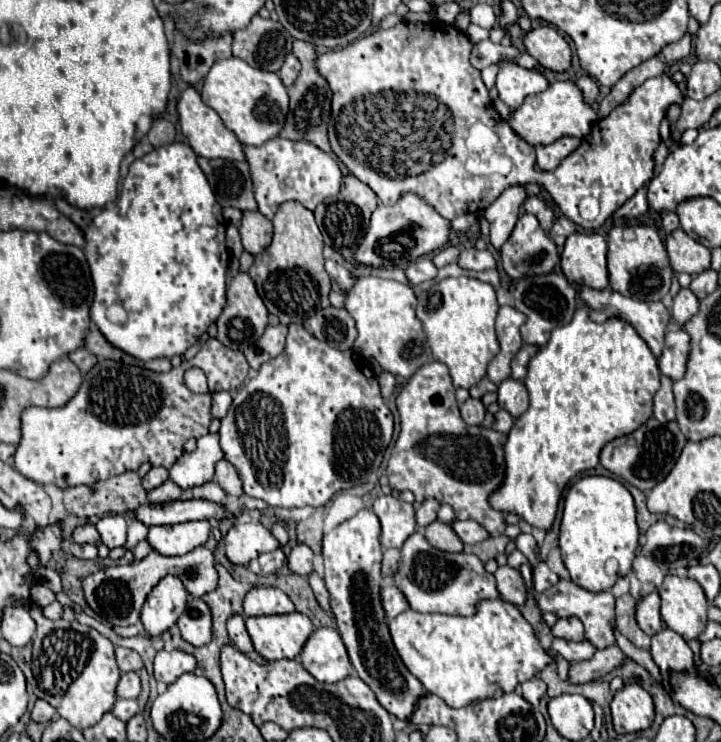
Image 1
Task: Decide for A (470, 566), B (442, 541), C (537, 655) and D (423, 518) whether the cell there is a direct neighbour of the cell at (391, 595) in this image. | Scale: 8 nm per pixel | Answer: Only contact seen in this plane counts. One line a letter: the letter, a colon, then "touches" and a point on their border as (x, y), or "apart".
A: touches (400, 592)
B: apart
C: touches (398, 613)
D: apart

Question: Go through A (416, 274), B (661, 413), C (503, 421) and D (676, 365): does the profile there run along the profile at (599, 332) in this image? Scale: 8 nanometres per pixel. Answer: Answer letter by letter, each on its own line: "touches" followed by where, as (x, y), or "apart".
A: apart
B: touches (654, 395)
C: touches (511, 426)
D: touches (658, 366)

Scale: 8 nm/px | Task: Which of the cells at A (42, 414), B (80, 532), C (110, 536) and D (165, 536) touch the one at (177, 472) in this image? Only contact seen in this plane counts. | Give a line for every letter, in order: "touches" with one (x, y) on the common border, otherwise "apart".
A: touches (176, 461)
B: apart
C: apart
D: apart

